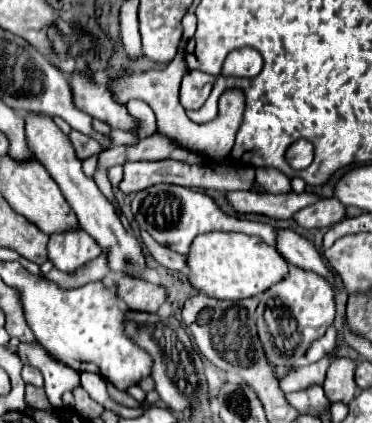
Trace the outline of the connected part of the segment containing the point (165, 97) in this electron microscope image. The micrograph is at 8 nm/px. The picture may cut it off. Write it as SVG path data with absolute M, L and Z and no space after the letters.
M182 48L178 51L177 56L169 62L167 68L149 70L143 74L123 72L111 82L111 86L115 86L115 94L119 94L119 102L127 102L131 98L141 98L153 108L153 112L157 116L158 126L158 133L153 135L153 138L161 136L161 138L168 139L182 148L206 154L217 162L224 162L228 159L226 157L230 154L235 142L235 135L241 125L243 110L245 110L245 94L239 88L225 90L219 99L217 118L209 124L195 124L193 120L187 118L185 108L179 102L179 86L181 86L181 80L187 72L185 61L185 51Z

